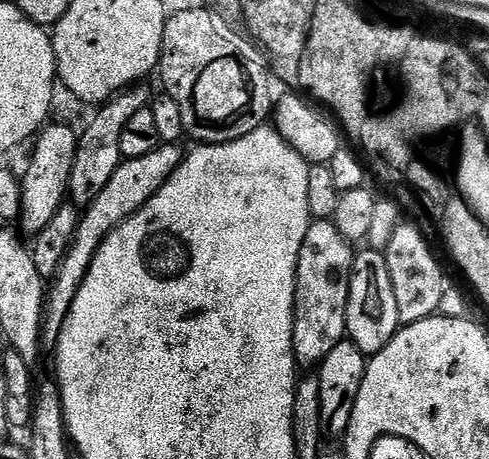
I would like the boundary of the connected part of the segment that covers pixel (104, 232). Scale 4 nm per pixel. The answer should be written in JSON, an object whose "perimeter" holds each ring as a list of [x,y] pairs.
{"perimeter":[[[160,145],[153,153],[145,153],[145,157],[124,159],[119,164],[117,173],[109,179],[109,185],[105,185],[105,189],[101,189],[101,193],[90,208],[82,212],[79,228],[75,230],[75,239],[45,291],[45,306],[41,312],[44,340],[58,340],[59,330],[71,312],[71,306],[77,297],[83,278],[91,267],[93,257],[99,252],[100,243],[130,215],[136,215],[166,185],[167,178],[178,169],[185,158],[184,152],[181,153],[179,150],[180,148],[175,145]]]}

